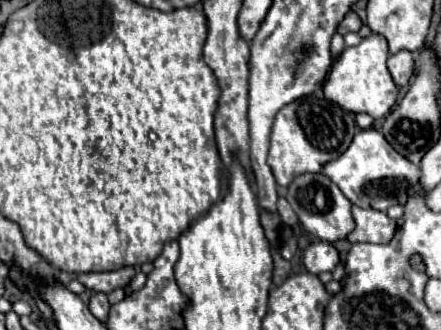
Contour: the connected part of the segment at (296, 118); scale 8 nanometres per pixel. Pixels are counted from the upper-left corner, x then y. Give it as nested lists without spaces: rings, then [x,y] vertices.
[[[308,95],[288,103],[282,107],[282,111],[278,111],[272,125],[268,165],[272,167],[276,183],[280,187],[288,187],[296,177],[304,173],[320,173],[326,163],[338,159],[342,151],[346,151],[346,147],[352,143],[354,133],[354,113],[344,111],[324,97]]]

